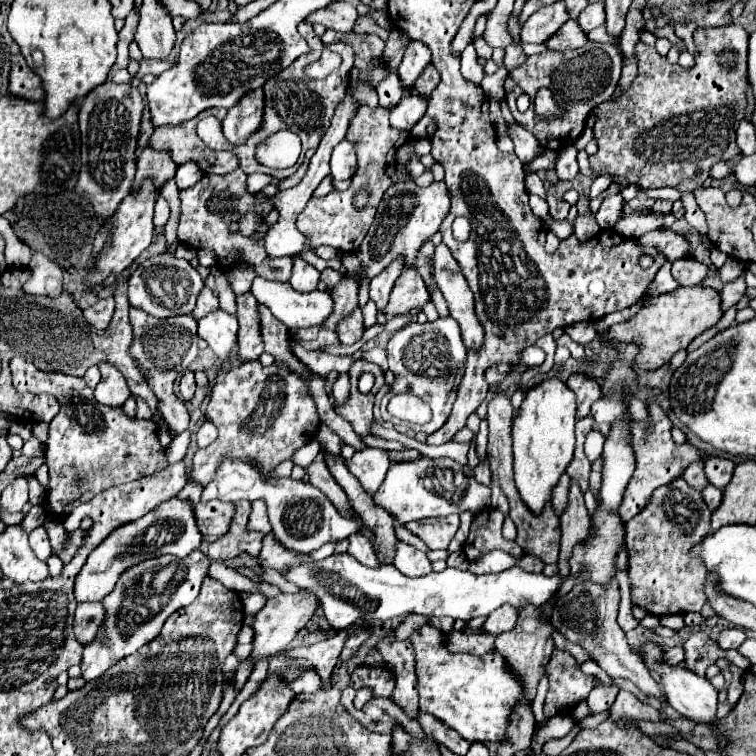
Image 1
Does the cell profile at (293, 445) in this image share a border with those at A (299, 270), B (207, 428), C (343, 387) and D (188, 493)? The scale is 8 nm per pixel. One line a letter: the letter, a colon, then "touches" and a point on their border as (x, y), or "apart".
A: apart
B: touches (216, 429)
C: apart
D: touches (196, 482)

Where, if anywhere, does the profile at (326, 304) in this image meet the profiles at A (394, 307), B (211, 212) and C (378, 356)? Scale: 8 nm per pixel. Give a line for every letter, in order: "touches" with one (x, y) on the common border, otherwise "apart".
A: apart
B: touches (271, 280)
C: apart

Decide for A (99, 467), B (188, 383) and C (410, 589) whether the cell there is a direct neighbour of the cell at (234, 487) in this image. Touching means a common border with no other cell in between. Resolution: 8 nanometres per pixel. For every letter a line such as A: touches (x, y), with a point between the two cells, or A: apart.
A: apart
B: apart
C: touches (286, 546)

